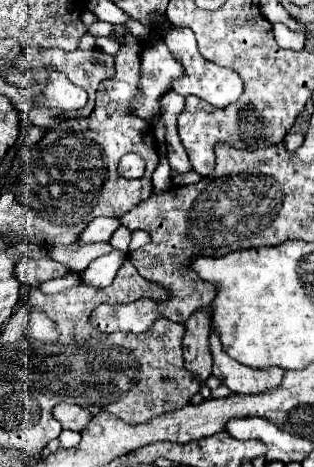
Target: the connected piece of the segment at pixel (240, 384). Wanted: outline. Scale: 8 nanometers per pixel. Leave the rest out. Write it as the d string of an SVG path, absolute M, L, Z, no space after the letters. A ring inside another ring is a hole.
M211 332L209 348L213 354L213 376L217 376L231 392L263 394L263 392L279 388L281 378L285 374L281 368L257 370L257 368L249 368L249 366L235 362L233 358L227 356L227 352L223 352L217 332Z

